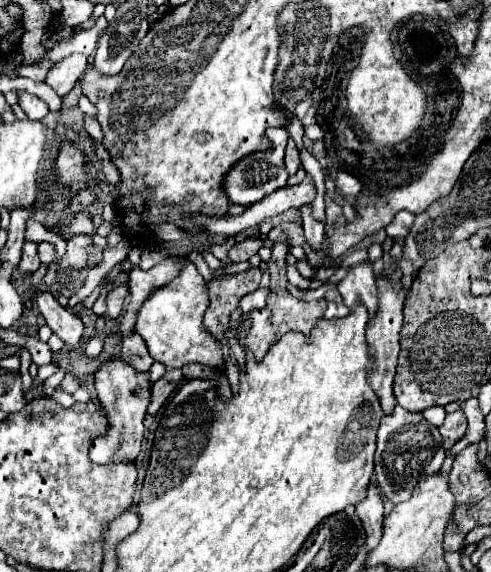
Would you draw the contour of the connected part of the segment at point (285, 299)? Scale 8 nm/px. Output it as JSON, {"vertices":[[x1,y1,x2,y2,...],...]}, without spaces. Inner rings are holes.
{"vertices":[[275,244,273,248,273,256,269,260,269,272,271,272,271,292,275,292,275,298,269,298,265,310,257,310,253,312,255,314,255,320,251,324,251,312,249,314,243,314,241,320,237,322,235,330,237,330,237,340,239,344,249,350,255,360,261,360,267,350,281,340,281,336,285,332,301,332,301,334,309,334,313,330,313,326,317,324,319,318,323,318,323,312,327,308,327,300,321,298,321,300,313,300,313,302,303,302,303,300,297,300,293,298,289,292,287,292,287,278,285,278,285,254,289,252,289,244]]}

